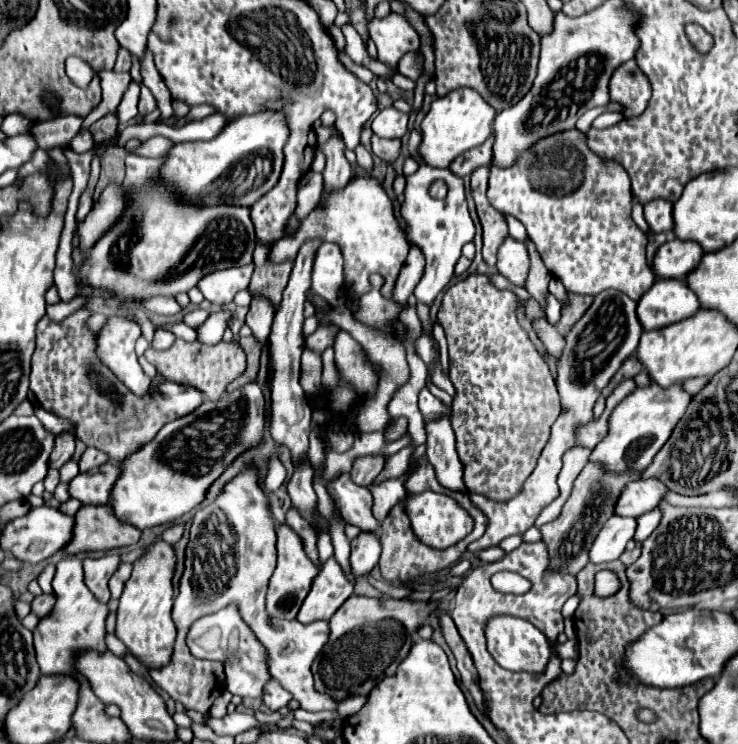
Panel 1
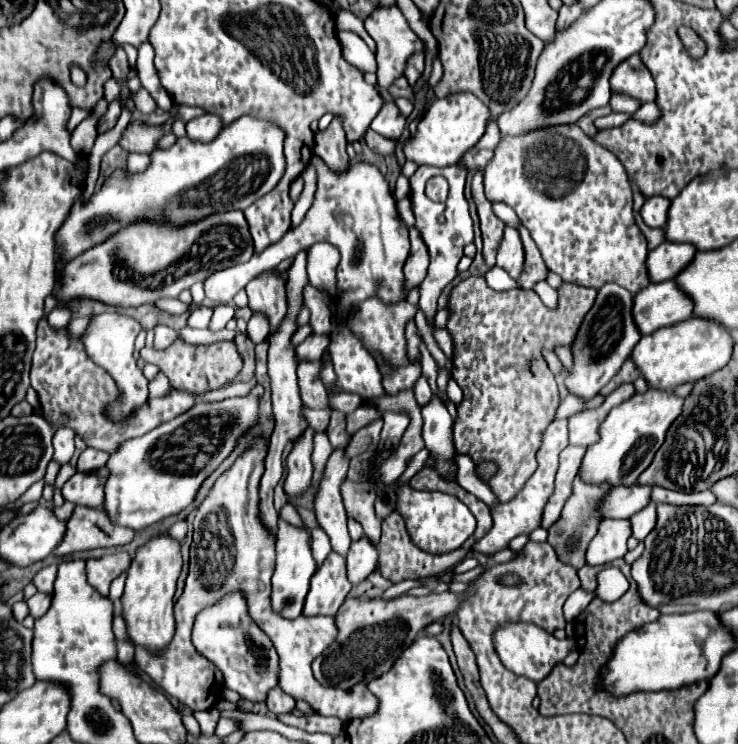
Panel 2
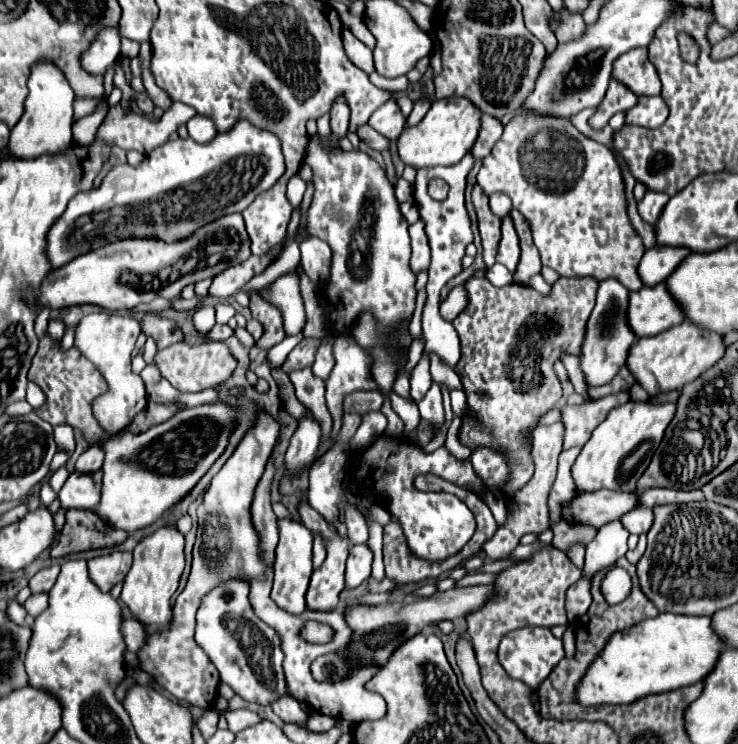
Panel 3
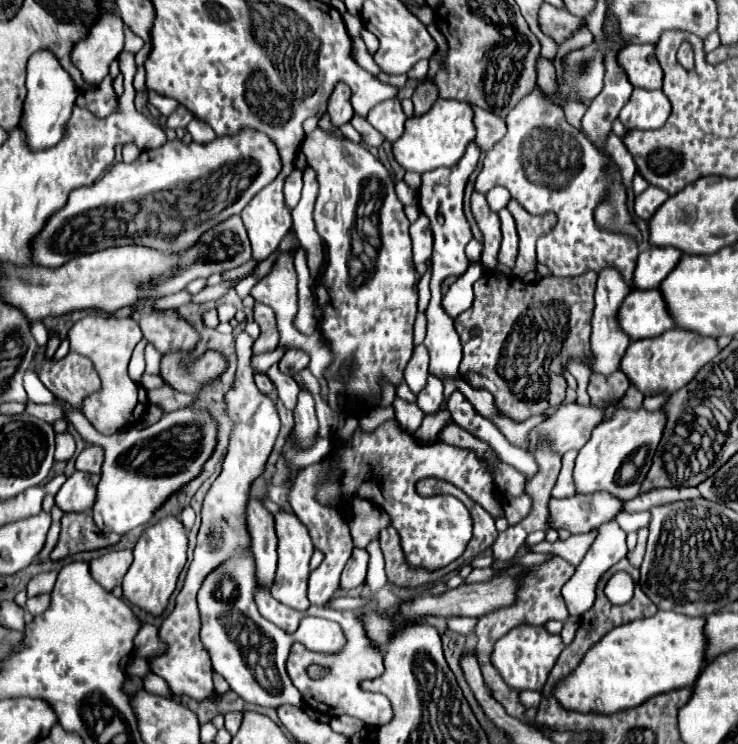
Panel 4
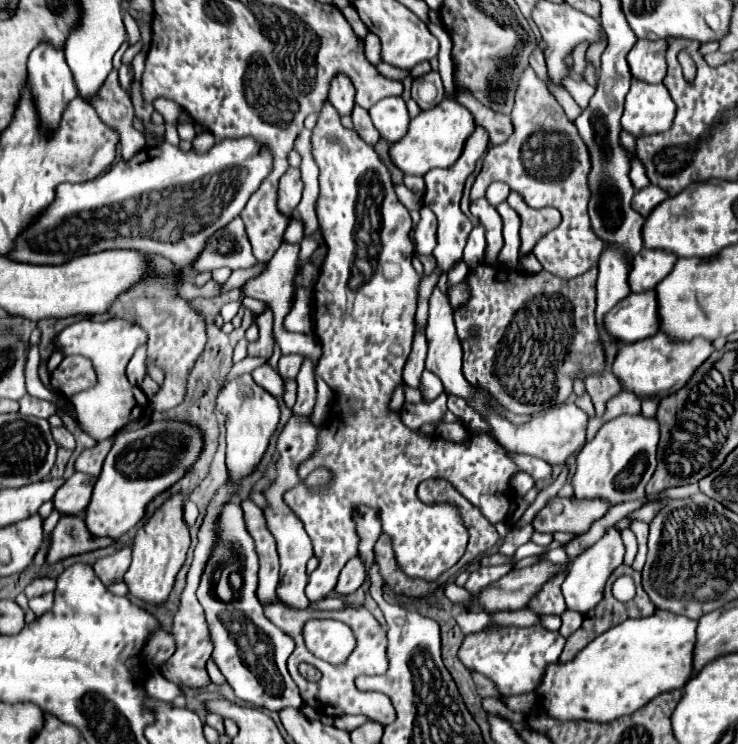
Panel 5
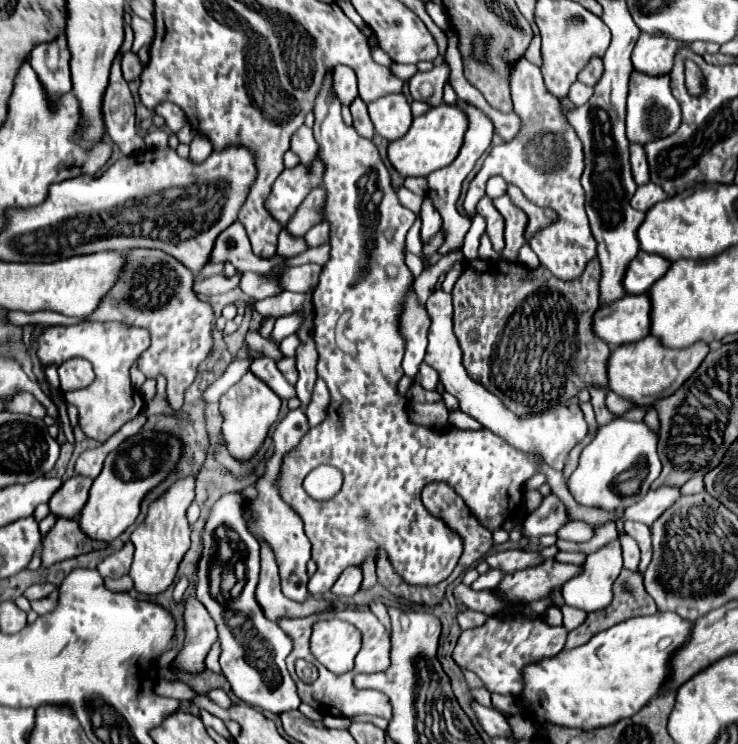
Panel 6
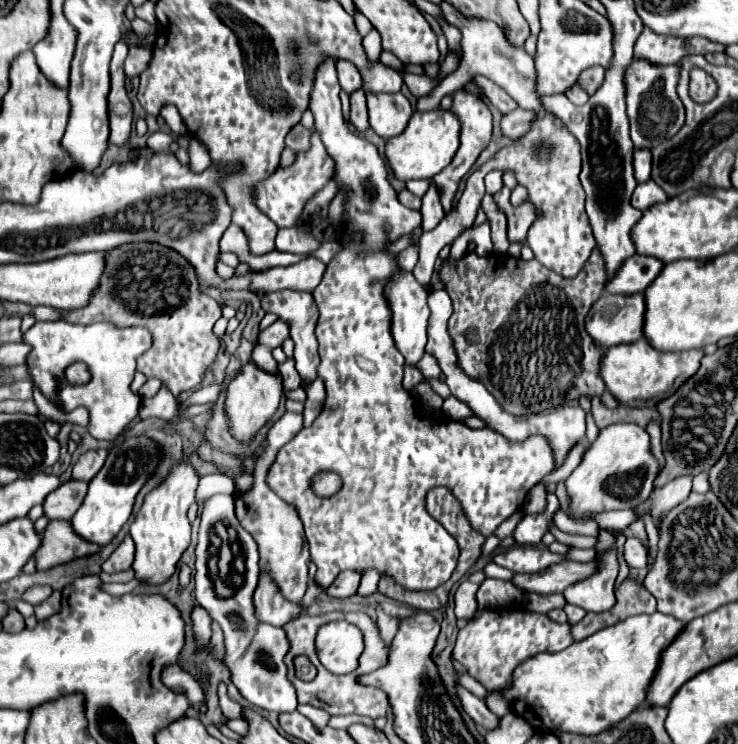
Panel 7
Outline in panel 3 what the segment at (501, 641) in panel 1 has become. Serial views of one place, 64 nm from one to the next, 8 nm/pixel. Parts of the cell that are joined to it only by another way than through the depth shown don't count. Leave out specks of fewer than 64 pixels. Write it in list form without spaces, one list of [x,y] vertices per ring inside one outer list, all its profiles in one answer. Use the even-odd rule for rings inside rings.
[[[526,626],[520,630],[508,632],[498,646],[498,662],[506,670],[506,674],[514,680],[524,682],[528,688],[538,690],[540,682],[544,682],[550,674],[550,670],[564,658],[564,648],[562,640],[556,638],[548,628],[536,628],[536,626]]]

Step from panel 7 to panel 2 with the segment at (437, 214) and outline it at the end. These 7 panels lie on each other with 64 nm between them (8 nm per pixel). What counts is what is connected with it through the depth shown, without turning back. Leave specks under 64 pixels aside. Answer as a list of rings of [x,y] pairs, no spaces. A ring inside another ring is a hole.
[[[416,226],[410,228],[410,242],[412,242],[412,250],[410,250],[410,256],[404,264],[404,274],[406,274],[406,280],[408,280],[408,290],[412,290],[414,286],[418,286],[424,276],[426,276],[426,268],[428,268],[428,262],[430,262],[430,256],[428,256],[428,248],[418,232]]]

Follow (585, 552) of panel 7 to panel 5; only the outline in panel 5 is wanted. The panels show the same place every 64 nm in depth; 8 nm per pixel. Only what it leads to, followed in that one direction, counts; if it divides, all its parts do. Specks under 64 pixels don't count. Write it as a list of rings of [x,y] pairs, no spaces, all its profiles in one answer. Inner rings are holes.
[[[562,548],[549,549],[542,555],[542,560],[548,560],[554,564],[565,564],[571,563],[565,550]]]

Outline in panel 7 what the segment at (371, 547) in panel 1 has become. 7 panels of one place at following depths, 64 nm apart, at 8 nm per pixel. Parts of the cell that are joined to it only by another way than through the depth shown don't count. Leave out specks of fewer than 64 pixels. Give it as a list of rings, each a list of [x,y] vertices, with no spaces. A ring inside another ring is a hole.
[[[340,572],[336,580],[326,588],[326,594],[332,598],[350,598],[356,594],[356,588],[360,584],[360,574],[358,572]]]

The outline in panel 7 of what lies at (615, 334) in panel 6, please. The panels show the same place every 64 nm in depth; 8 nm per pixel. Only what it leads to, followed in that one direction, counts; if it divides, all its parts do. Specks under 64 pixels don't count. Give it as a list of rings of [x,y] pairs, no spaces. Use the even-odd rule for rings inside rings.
[[[602,294],[588,318],[586,332],[600,348],[610,348],[614,344],[628,344],[616,340],[640,340],[644,322],[644,296],[642,294]]]

